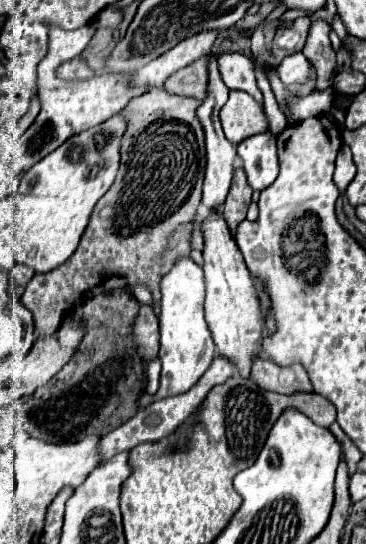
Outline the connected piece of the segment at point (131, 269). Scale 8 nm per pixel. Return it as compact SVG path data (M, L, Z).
M207 58L189 64L187 68L175 72L163 86L165 90L149 90L143 96L137 96L123 108L119 114L127 122L127 130L121 138L121 162L119 172L111 188L103 194L103 198L95 204L91 212L91 220L81 236L79 248L73 252L71 260L63 262L59 268L47 274L35 274L27 284L21 304L31 310L35 322L35 336L51 336L55 328L59 328L65 314L71 312L77 302L91 298L95 292L107 294L113 290L129 290L143 284L149 288L155 302L159 302L159 282L169 272L171 264L179 256L189 254L189 234L193 230L193 216L201 202L201 184L205 170L205 142L203 130L195 116L197 100L203 100L207 90Z

